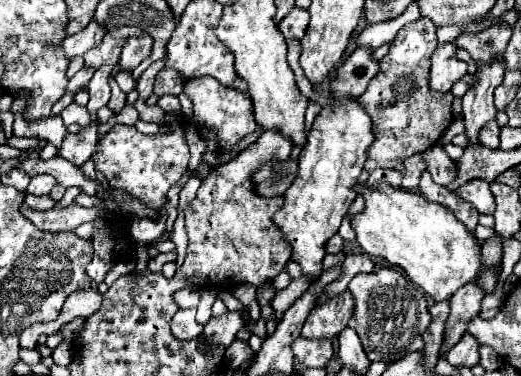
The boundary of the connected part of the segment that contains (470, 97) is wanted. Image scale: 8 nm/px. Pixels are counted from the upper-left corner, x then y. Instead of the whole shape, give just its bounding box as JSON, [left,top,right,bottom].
[463,60,505,146]

